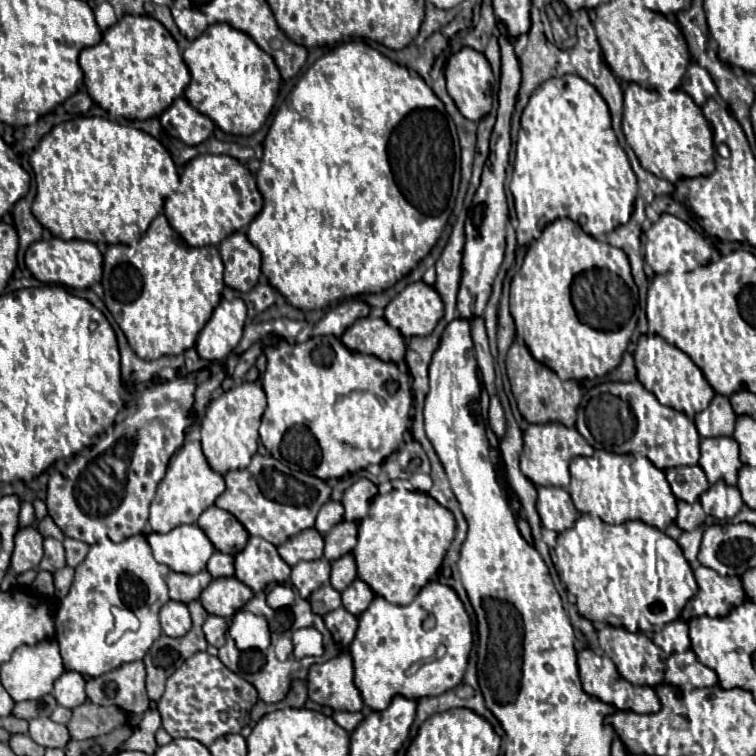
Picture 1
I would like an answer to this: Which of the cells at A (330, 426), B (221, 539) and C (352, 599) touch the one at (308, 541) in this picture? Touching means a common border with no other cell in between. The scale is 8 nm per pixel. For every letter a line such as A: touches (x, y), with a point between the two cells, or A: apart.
A: apart
B: apart
C: apart

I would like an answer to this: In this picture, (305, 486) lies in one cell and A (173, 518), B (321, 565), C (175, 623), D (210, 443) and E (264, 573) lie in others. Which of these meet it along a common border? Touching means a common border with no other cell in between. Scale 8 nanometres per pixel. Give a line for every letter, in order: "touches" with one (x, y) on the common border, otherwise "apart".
A: touches (223, 491)
B: apart
C: apart
D: touches (243, 467)
E: touches (264, 539)

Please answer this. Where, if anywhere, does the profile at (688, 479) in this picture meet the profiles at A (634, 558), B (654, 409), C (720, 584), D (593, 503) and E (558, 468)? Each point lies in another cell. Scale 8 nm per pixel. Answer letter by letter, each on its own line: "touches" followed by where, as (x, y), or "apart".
A: apart
B: touches (679, 465)
C: apart
D: touches (670, 486)
E: apart

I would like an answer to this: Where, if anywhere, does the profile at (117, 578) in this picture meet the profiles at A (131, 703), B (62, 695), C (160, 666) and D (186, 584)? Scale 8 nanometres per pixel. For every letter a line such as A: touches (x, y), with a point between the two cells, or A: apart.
A: touches (114, 668)
B: touches (78, 673)
C: touches (151, 645)
D: touches (167, 585)

